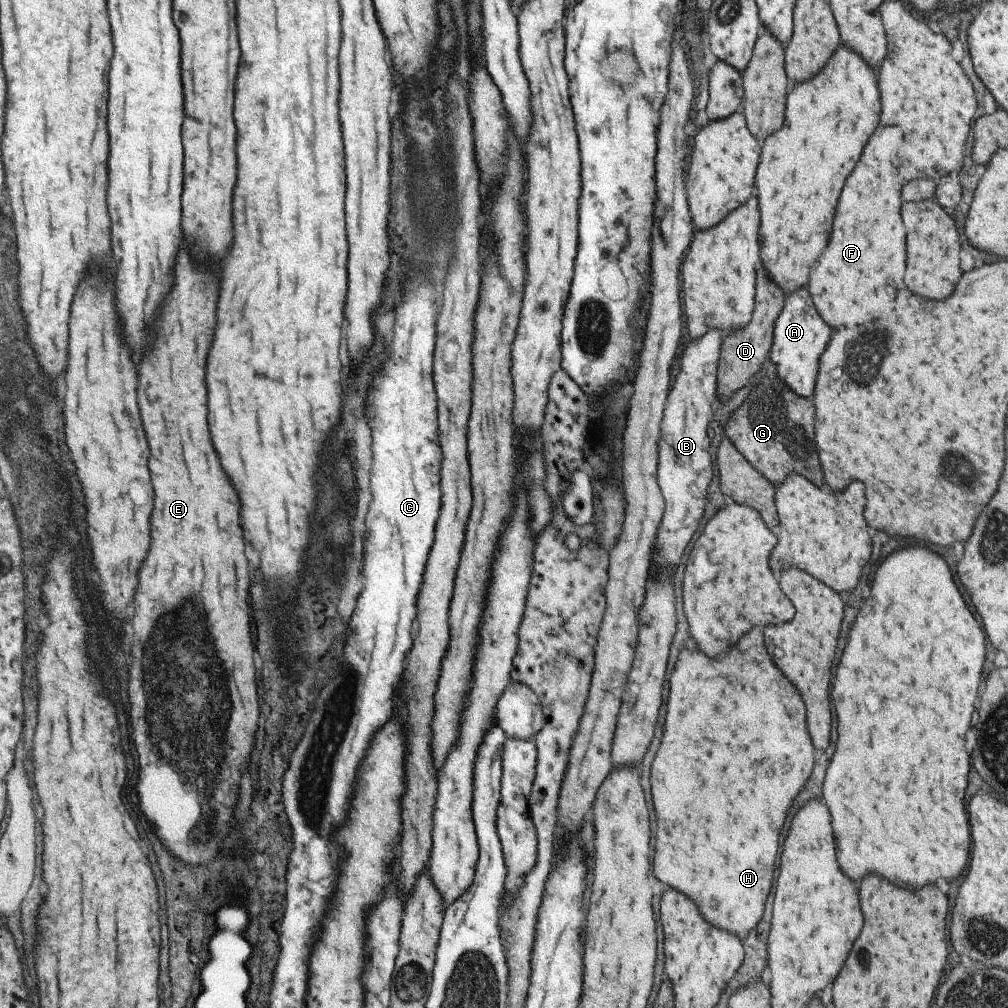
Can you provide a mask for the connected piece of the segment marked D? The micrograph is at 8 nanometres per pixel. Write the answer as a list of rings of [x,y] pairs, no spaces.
[[[757,270],[755,278],[755,298],[751,318],[740,331],[723,334],[716,370],[716,400],[727,401],[743,386],[753,374],[757,374],[768,358],[768,350],[772,343],[774,320],[783,306],[781,290],[769,282],[763,270]]]

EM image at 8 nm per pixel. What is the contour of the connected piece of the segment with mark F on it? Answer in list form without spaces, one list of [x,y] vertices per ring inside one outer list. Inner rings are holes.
[[[875,128],[841,190],[829,244],[809,272],[807,292],[831,328],[851,328],[877,314],[891,314],[895,292],[903,288],[905,230],[899,218],[899,182],[893,178],[897,148],[901,148],[899,128]]]

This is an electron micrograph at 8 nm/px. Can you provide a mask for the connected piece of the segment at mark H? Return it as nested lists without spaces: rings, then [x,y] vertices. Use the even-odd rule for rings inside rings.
[[[753,628],[751,632],[747,632],[727,654],[723,654],[719,660],[709,660],[707,656],[703,656],[701,652],[687,652],[687,650],[683,650],[681,654],[679,654],[679,658],[677,658],[677,662],[675,662],[675,668],[673,668],[673,674],[667,675],[667,679],[669,680],[669,688],[667,688],[667,704],[665,704],[665,720],[663,720],[663,736],[661,736],[661,762],[655,762],[655,768],[657,768],[657,772],[653,770],[653,778],[651,778],[651,786],[653,786],[653,816],[657,816],[657,828],[653,828],[655,832],[653,832],[653,840],[655,840],[655,854],[653,854],[653,876],[661,882],[661,884],[665,884],[667,888],[673,888],[673,890],[677,890],[677,892],[681,892],[681,894],[685,894],[687,898],[691,898],[693,900],[693,904],[697,906],[697,910],[699,910],[699,914],[709,922],[711,926],[715,928],[721,928],[721,930],[727,930],[727,932],[733,932],[733,934],[737,934],[737,936],[741,936],[743,939],[743,934],[745,932],[749,932],[759,920],[761,920],[761,912],[763,912],[763,902],[767,900],[767,896],[769,896],[769,888],[771,888],[771,882],[773,882],[773,862],[775,862],[775,856],[777,856],[777,850],[779,850],[779,842],[777,842],[777,838],[779,838],[779,832],[781,832],[781,828],[783,828],[783,822],[785,822],[785,816],[787,816],[787,810],[789,810],[789,806],[791,806],[791,802],[793,802],[793,798],[797,796],[797,792],[803,788],[803,784],[805,784],[805,780],[807,780],[807,776],[809,776],[809,772],[811,772],[811,768],[813,768],[813,746],[811,746],[811,742],[809,742],[809,736],[807,736],[807,728],[805,728],[805,708],[803,708],[803,702],[801,702],[801,698],[797,696],[797,690],[789,684],[789,680],[785,680],[785,676],[781,676],[781,672],[771,664],[771,660],[769,660],[769,656],[767,656],[767,652],[765,652],[765,648],[763,648],[763,642],[761,642],[761,632],[759,632],[759,628]],[[719,784],[727,784],[729,786],[729,798],[723,798],[723,820],[717,820],[717,822],[723,822],[721,826],[723,828],[717,828],[717,836],[719,838],[723,838],[723,844],[715,844],[715,836],[713,836],[713,832],[711,834],[703,834],[703,790],[711,790],[711,794],[713,796],[717,796],[717,792],[713,790],[715,786],[719,786]]]

